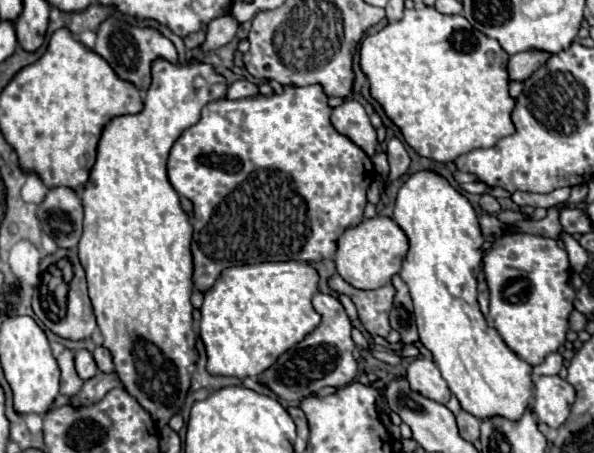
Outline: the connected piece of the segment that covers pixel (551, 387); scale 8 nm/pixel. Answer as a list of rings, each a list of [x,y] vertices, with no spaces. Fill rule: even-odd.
[[[540,376],[536,380],[532,410],[536,418],[550,428],[558,428],[570,414],[574,402],[572,386],[560,376]]]

